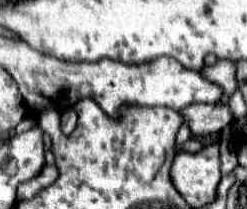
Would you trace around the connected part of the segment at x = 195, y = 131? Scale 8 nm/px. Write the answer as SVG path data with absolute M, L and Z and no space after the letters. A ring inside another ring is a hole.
M189 104L187 108L181 108L179 114L183 116L183 124L197 138L219 134L231 124L231 112L223 104Z

